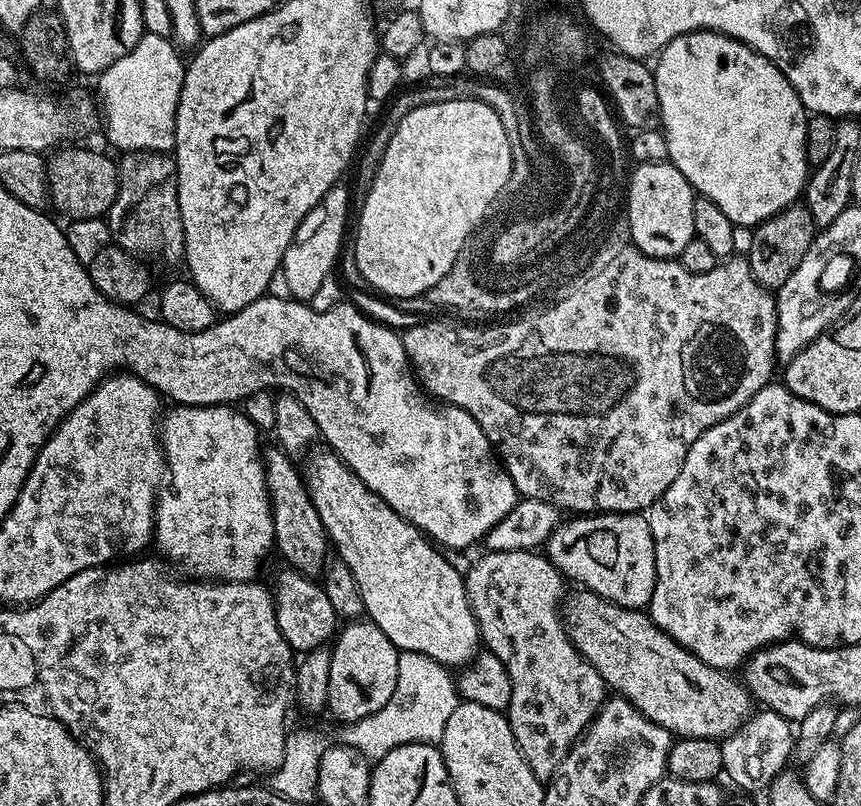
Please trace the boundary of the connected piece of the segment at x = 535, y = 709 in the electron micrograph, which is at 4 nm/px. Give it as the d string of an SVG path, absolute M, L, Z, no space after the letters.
M536 550L485 551L483 555L481 560L473 562L472 569L464 576L468 601L480 628L483 647L495 654L502 666L506 666L506 674L512 683L506 715L514 742L518 742L518 750L522 758L526 758L526 766L534 770L541 782L547 782L599 712L606 699L606 685L598 670L594 670L592 663L572 645L562 619L561 604L566 596L566 580L547 555Z

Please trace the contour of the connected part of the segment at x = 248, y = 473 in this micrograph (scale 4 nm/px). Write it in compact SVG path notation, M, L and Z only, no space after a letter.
M177 404L169 409L163 413L158 428L166 457L166 486L161 487L156 501L155 547L160 547L159 555L169 565L177 564L185 577L207 578L212 582L255 581L260 563L276 543L260 448L261 429L243 410L230 404L211 404L205 408Z

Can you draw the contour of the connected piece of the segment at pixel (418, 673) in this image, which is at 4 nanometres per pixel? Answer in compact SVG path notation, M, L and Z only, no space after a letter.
M401 652L398 658L398 686L394 686L390 702L386 702L378 714L345 723L341 727L344 729L340 732L339 743L353 748L369 762L381 760L387 752L403 744L439 745L446 722L450 722L450 714L454 714L461 702L449 669L426 654Z

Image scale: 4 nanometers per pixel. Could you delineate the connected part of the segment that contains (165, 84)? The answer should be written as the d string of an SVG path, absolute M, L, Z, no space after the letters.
M146 32L134 50L99 73L98 102L102 132L104 128L109 142L117 148L117 153L171 153L175 149L177 106L180 104L186 71L185 61L183 58L181 60L179 54L179 49L170 38Z

